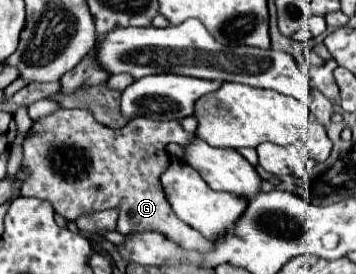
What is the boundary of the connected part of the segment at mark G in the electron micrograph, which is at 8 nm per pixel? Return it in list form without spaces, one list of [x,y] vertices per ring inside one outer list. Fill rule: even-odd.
[[[61,109],[53,115],[41,117],[33,123],[35,135],[23,143],[23,165],[31,169],[31,177],[23,183],[23,197],[47,199],[59,215],[67,221],[77,221],[81,215],[91,215],[97,211],[119,207],[117,231],[123,235],[141,233],[141,231],[159,231],[167,239],[175,241],[181,249],[207,253],[213,249],[213,243],[207,241],[201,233],[183,223],[171,209],[165,191],[161,187],[161,175],[169,165],[167,143],[188,144],[193,135],[183,131],[179,121],[151,121],[151,119],[133,119],[121,129],[109,129],[93,119],[89,111],[83,109]]]

